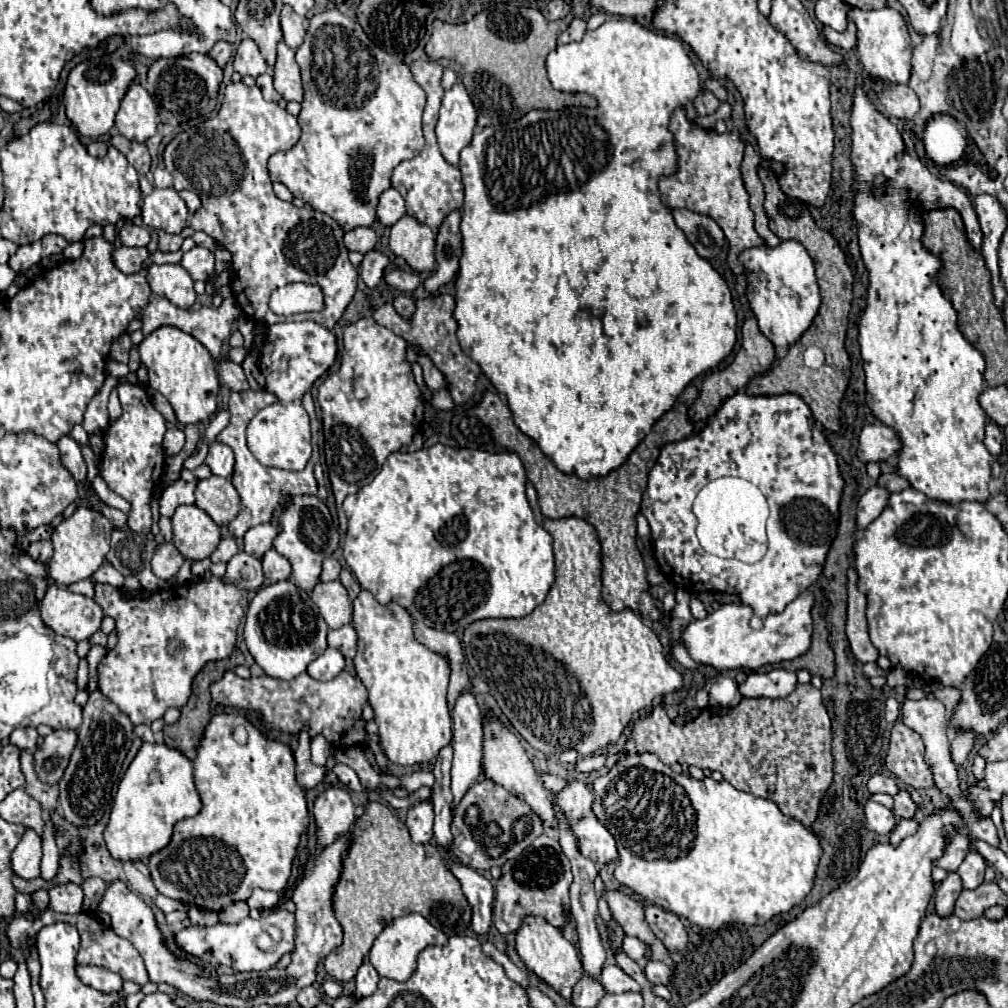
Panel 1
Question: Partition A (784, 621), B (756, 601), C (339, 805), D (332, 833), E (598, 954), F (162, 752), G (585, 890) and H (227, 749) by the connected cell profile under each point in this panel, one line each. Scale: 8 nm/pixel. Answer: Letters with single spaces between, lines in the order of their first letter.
A
B
C D
E G
F
H

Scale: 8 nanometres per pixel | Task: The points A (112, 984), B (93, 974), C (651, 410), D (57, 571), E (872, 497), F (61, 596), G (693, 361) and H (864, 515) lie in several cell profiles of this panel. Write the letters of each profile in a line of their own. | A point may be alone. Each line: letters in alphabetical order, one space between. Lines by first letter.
A B
C G
D
E H
F

